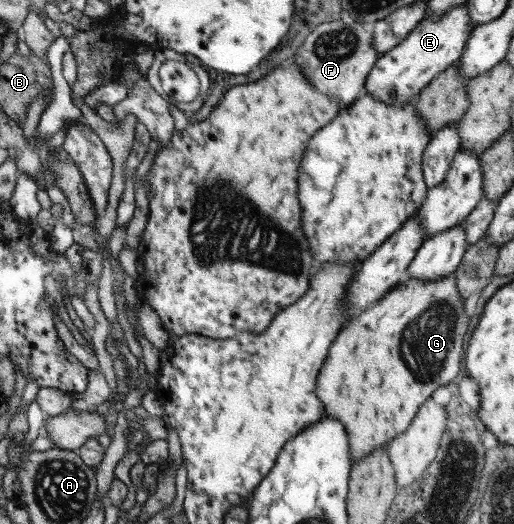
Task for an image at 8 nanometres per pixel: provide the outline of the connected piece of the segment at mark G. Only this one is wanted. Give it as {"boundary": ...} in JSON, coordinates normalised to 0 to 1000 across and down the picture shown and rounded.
{"boundary":[[[875,521],[875,525],[866,525],[858,532],[807,532],[798,529],[798,532],[780,534],[778,540],[763,546],[741,571],[728,574],[706,597],[687,605],[658,632],[640,660],[625,706],[617,714],[611,748],[625,767],[626,788],[638,792],[638,796],[650,796],[667,813],[675,832],[683,885],[698,880],[704,872],[712,872],[728,857],[751,849],[770,830],[784,826],[805,798],[807,786],[829,767],[839,750],[850,742],[850,737],[866,737],[889,716],[889,710],[893,710],[893,685],[897,685],[897,655],[901,655],[901,639],[905,639],[905,628],[909,628],[909,616],[912,616],[911,609],[905,603],[901,574],[889,559],[883,523]]]}

